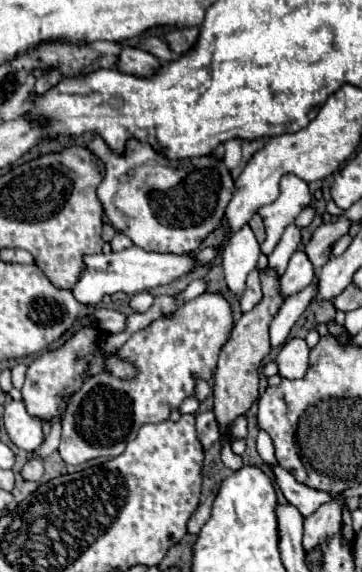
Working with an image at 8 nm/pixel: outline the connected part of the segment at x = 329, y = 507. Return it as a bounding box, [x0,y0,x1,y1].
[303,494,345,552]

